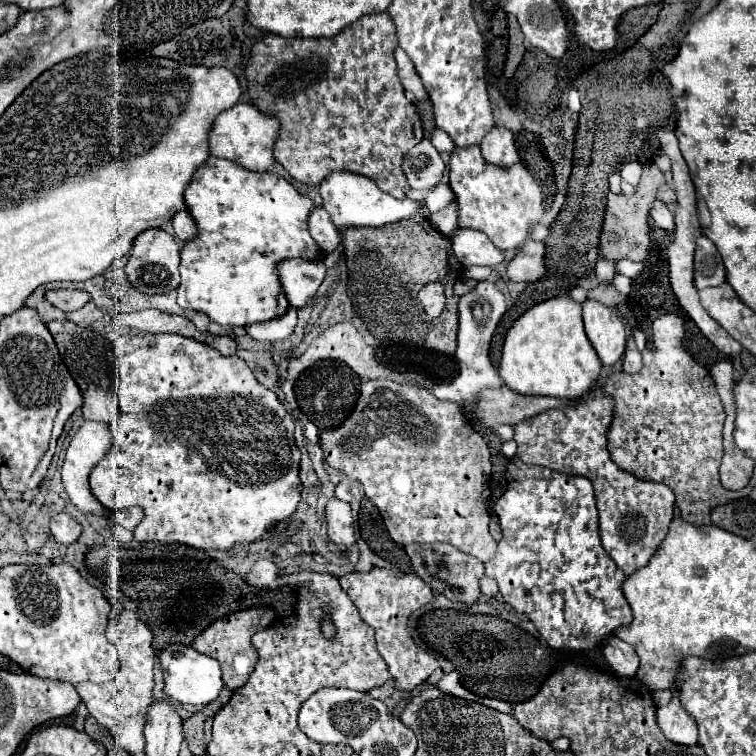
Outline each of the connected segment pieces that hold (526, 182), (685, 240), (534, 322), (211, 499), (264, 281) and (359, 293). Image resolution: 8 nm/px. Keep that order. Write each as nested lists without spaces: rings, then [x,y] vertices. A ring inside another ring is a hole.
[[[477,146],[455,148],[449,160],[449,186],[457,199],[458,226],[477,228],[501,250],[513,250],[523,244],[533,224],[543,216],[543,194],[539,182],[523,162],[511,168],[487,164]]]
[[[658,129],[657,136],[661,140],[661,152],[665,152],[671,158],[673,164],[673,184],[675,184],[675,192],[677,192],[677,212],[675,212],[675,232],[673,232],[673,242],[667,248],[667,258],[669,258],[669,278],[671,278],[671,288],[681,304],[681,308],[691,316],[691,320],[697,324],[697,328],[715,344],[717,350],[721,350],[723,354],[737,354],[741,352],[741,344],[737,340],[733,340],[707,312],[705,308],[699,304],[699,296],[697,290],[693,286],[694,275],[694,254],[696,240],[699,238],[699,222],[697,217],[697,197],[695,184],[689,176],[687,164],[679,152],[679,142],[677,136],[672,130]]]
[[[569,296],[549,298],[529,308],[507,330],[499,376],[503,384],[517,394],[579,398],[597,380],[599,370],[601,360],[583,330],[581,304],[573,302]]]
[[[135,334],[135,336],[119,336],[113,340],[117,352],[117,400],[119,400],[119,416],[111,424],[113,432],[113,448],[103,456],[103,460],[93,468],[89,476],[91,492],[95,498],[109,510],[125,510],[129,506],[139,506],[145,518],[135,528],[137,542],[163,542],[163,544],[187,544],[201,550],[219,550],[227,552],[235,546],[249,546],[251,542],[261,540],[273,526],[287,522],[289,516],[297,510],[301,502],[301,482],[299,482],[299,460],[301,452],[295,444],[293,432],[295,424],[285,406],[277,400],[277,396],[257,382],[251,368],[239,356],[221,356],[215,348],[179,336],[179,334]]]
[[[213,156],[195,172],[185,190],[185,204],[197,222],[199,236],[187,242],[181,250],[181,284],[177,288],[177,304],[181,308],[205,312],[221,326],[247,326],[283,316],[289,304],[277,278],[277,264],[283,258],[321,258],[321,252],[307,228],[307,218],[315,204],[275,172],[249,172],[235,166],[231,160]]]
[[[417,214],[415,218],[391,226],[343,230],[341,242],[349,272],[349,298],[373,336],[383,342],[413,342],[445,354],[455,352],[459,296],[453,292],[453,282],[463,266],[453,254],[449,258],[451,240],[447,236],[437,232],[429,220]],[[429,282],[443,284],[447,296],[445,310],[437,318],[429,318],[417,302],[417,292]]]

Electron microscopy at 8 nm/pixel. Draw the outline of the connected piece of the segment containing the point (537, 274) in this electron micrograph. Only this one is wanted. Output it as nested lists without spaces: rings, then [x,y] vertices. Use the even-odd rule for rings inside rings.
[[[543,246],[541,254],[535,254],[535,258],[533,258],[533,252],[527,252],[529,258],[521,258],[521,254],[523,254],[523,250],[519,248],[515,258],[507,264],[507,278],[511,282],[535,282],[535,280],[539,280],[545,274],[545,264],[543,264],[545,246]]]

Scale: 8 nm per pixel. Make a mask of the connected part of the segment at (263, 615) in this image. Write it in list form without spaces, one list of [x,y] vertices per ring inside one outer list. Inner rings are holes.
[[[249,608],[249,610],[233,612],[229,616],[223,616],[219,620],[215,620],[213,624],[209,624],[191,642],[191,646],[197,652],[215,658],[221,664],[225,686],[231,688],[231,690],[237,690],[237,688],[241,688],[249,680],[249,674],[253,672],[253,668],[257,664],[257,650],[251,646],[251,636],[255,632],[259,632],[259,630],[265,630],[273,622],[273,618],[275,616],[273,616],[273,610],[271,608]]]

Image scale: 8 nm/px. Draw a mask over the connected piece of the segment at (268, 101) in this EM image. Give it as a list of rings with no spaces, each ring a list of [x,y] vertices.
[[[383,12],[383,14],[371,14],[371,16],[363,16],[359,20],[355,20],[353,24],[349,24],[347,28],[343,28],[337,36],[333,38],[283,38],[279,34],[267,34],[263,36],[251,50],[251,60],[245,68],[245,76],[249,80],[249,96],[253,100],[253,104],[263,110],[263,112],[271,112],[279,118],[281,122],[281,132],[279,138],[275,142],[275,160],[291,174],[291,178],[309,184],[309,186],[319,186],[331,172],[337,170],[347,170],[347,172],[355,172],[355,174],[363,174],[371,180],[377,182],[377,186],[395,196],[395,198],[403,198],[407,194],[407,180],[403,176],[401,170],[401,160],[403,156],[417,144],[423,140],[423,128],[421,128],[421,120],[417,114],[417,108],[405,98],[403,94],[403,86],[397,78],[397,64],[393,58],[393,48],[397,46],[397,38],[395,38],[395,26],[391,22],[391,18]]]

